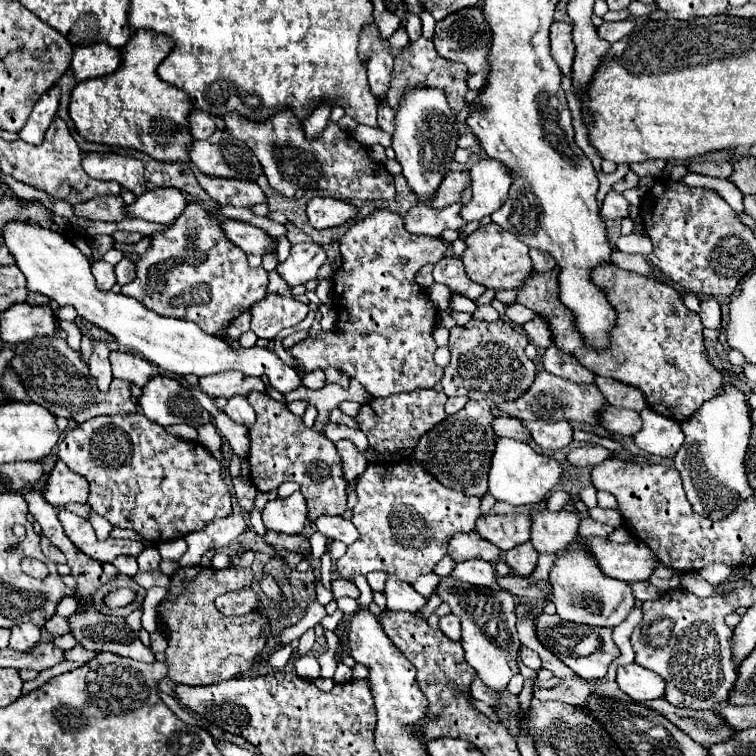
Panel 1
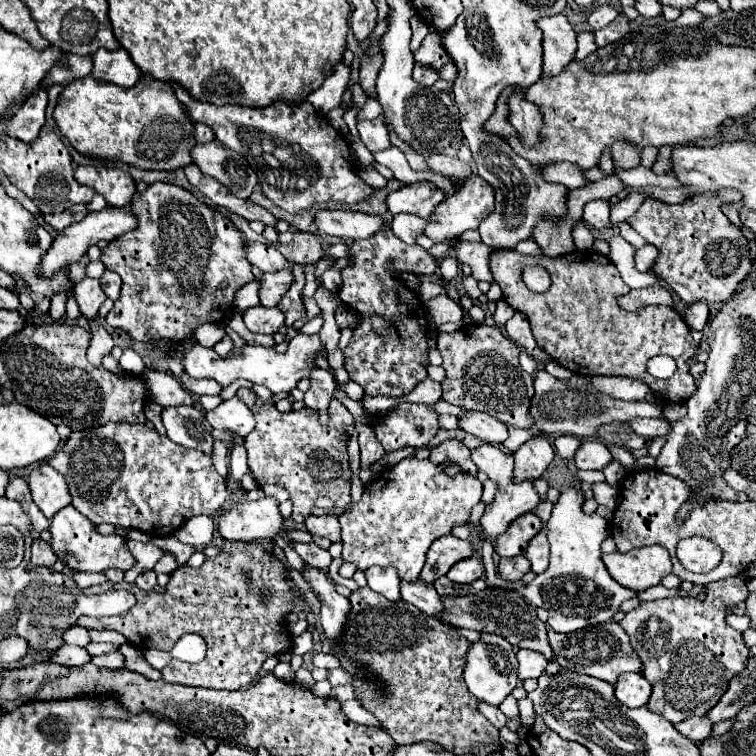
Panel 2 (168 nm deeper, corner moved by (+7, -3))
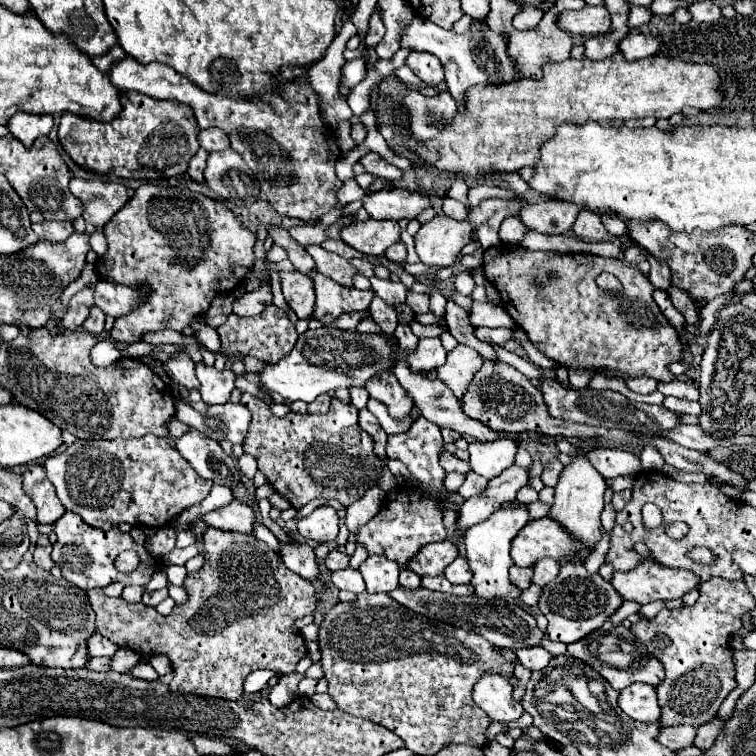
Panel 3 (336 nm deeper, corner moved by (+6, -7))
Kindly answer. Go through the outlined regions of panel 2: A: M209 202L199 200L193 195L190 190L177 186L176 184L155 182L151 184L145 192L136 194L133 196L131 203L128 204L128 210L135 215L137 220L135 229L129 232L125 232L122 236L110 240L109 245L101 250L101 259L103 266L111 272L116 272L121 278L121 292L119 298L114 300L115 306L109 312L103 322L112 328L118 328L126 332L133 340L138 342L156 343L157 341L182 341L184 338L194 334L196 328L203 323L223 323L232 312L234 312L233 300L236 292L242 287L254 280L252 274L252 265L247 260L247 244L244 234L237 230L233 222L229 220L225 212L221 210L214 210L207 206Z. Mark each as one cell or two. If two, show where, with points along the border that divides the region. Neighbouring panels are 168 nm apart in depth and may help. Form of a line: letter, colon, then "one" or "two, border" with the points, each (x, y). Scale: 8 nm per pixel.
A: one

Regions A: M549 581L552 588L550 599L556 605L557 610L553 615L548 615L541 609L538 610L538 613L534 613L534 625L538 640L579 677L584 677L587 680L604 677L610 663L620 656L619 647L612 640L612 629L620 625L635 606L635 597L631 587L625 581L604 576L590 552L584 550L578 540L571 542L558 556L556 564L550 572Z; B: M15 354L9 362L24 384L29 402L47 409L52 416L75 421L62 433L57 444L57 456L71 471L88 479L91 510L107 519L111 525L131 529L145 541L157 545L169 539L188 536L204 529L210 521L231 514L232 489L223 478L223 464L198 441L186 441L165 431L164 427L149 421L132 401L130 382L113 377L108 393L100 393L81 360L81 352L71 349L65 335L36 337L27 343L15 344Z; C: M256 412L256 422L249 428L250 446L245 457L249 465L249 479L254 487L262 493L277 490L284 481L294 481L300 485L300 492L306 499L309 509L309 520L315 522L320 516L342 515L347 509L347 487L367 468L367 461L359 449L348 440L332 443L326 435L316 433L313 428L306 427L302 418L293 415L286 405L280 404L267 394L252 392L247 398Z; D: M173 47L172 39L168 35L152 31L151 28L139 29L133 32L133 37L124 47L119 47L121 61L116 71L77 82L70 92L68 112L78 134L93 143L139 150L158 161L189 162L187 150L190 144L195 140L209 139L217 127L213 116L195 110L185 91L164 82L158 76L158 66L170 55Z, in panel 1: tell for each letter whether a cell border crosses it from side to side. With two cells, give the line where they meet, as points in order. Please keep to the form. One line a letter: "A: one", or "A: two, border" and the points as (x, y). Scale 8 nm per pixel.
A: two, border (556, 614), (562, 619), (573, 622), (612, 628)
B: two, border (138, 410), (121, 414), (96, 415), (76, 425)
C: two, border (335, 443), (336, 452), (340, 457), (340, 472), (347, 484)
D: two, border (194, 110), (186, 118), (188, 132), (194, 140)

